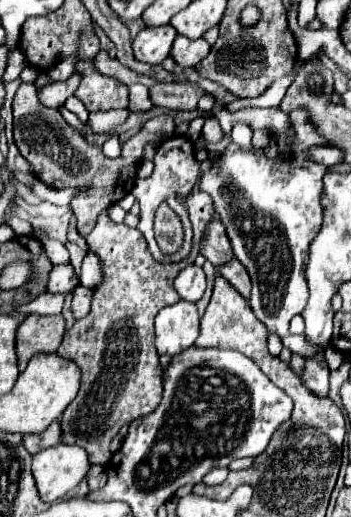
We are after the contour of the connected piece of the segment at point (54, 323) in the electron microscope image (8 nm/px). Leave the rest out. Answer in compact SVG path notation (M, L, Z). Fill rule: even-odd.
M30 315L18 329L16 351L18 351L18 369L24 371L28 361L38 353L54 353L64 337L64 319L62 315L40 317Z

